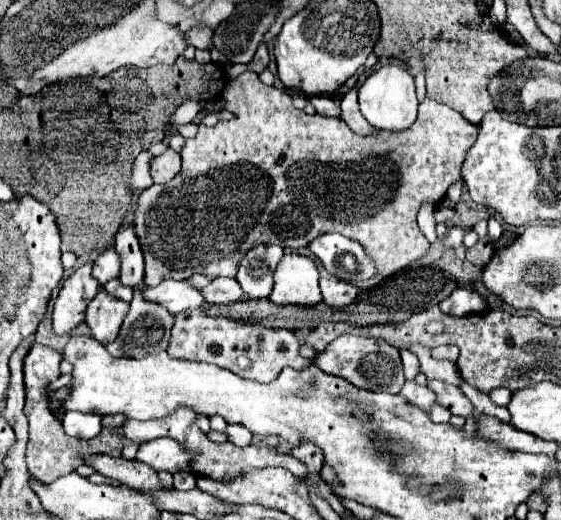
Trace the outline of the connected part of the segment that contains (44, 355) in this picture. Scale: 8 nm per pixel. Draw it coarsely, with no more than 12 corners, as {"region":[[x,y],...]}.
{"region":[[59,353],[25,355],[29,475],[51,483],[83,455],[121,455],[123,415],[89,441],[71,439],[49,411],[45,387],[59,377]]}

